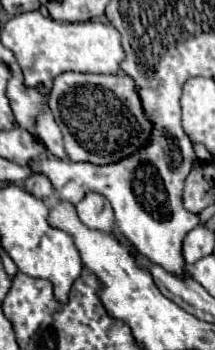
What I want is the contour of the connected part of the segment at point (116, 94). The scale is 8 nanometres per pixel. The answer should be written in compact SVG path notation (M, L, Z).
M65 72L53 80L49 108L63 132L65 154L71 162L113 164L139 152L151 140L153 126L143 112L135 80L123 72L115 76Z

